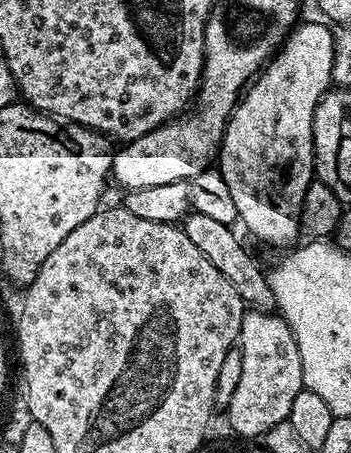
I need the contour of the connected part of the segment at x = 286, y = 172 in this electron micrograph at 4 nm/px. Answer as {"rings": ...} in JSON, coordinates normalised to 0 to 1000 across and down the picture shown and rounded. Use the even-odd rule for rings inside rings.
{"rings":[[[926,49],[866,51],[840,57],[781,128],[704,190],[644,269],[644,294],[632,300],[627,327],[627,375],[661,426],[661,444],[672,444],[687,499],[701,499],[729,525],[781,545],[823,547],[852,534],[860,446],[872,442],[875,413],[900,395],[895,252],[906,245],[906,225],[946,192],[952,68]]]}

